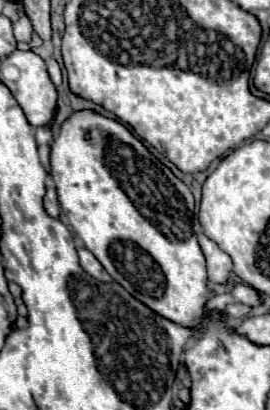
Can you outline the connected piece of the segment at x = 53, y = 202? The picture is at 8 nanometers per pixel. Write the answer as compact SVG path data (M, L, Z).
M47 178L47 182L45 182L45 186L47 186L47 194L45 194L45 210L47 210L47 214L49 216L53 216L53 218L57 218L59 216L59 202L57 202L57 194L55 194L55 186L53 186L53 180L51 178Z

